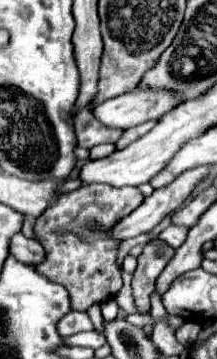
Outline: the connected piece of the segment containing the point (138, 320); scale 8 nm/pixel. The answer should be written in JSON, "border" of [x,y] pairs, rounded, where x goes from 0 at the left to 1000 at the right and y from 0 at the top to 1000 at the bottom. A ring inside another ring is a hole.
{"border":[[[599,875],[599,880],[581,880],[581,891],[599,897],[599,903],[618,903],[618,908],[719,908],[719,897],[710,897],[710,886],[691,880],[691,875]]]}

